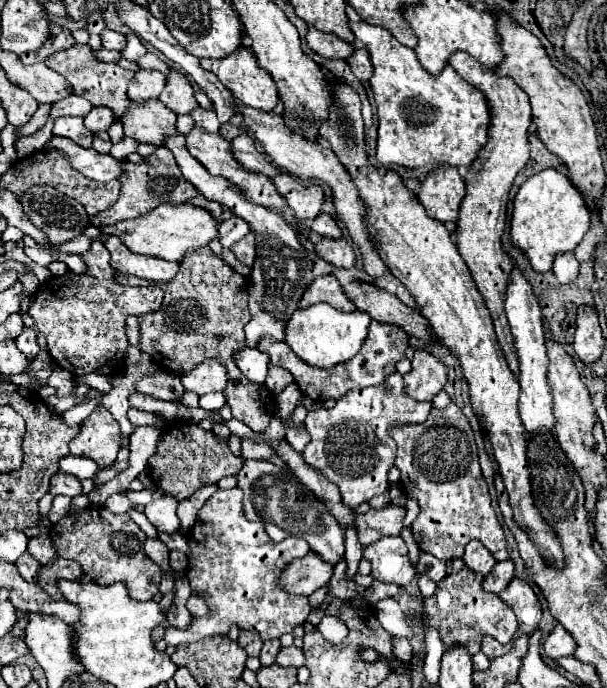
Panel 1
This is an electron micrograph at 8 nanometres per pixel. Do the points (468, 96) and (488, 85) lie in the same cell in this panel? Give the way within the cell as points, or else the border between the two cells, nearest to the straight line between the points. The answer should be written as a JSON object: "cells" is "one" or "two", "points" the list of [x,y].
{"cells":"two","points":[[449,64],[455,69],[461,79],[464,79],[471,87],[476,87],[485,96],[491,114],[488,131]]}

